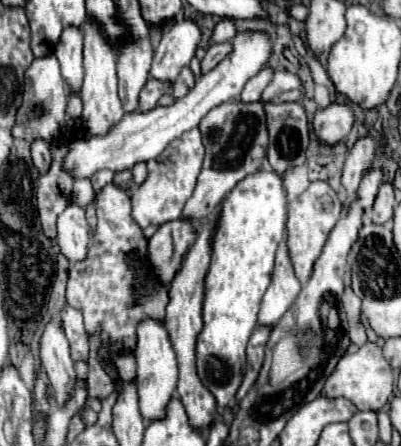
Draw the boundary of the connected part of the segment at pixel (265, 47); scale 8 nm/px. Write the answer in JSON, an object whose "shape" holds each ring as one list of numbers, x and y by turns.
{"shape":[[237,33,233,39,233,53,227,55,215,69,197,79,195,87,179,101,169,107,155,107,151,111,137,111,131,115,123,115,123,119,103,137,83,135,77,141,69,143,69,151,63,157,63,171,67,171,73,179,91,179,99,169,133,169,139,161,155,159,163,153,169,141,177,139,181,133,199,125,203,115,213,107,239,99,245,83,261,71,271,55,271,41,267,33]]}

